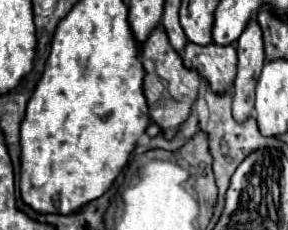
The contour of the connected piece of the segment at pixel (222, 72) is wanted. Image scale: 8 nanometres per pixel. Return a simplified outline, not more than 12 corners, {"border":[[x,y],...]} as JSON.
{"border":[[193,45],[183,65],[197,71],[213,93],[223,95],[235,79],[233,45]]}

